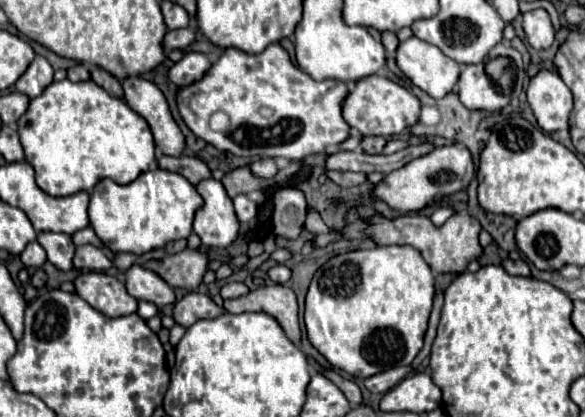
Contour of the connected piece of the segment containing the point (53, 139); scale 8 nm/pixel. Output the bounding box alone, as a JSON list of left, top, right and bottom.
[18,81,155,197]

